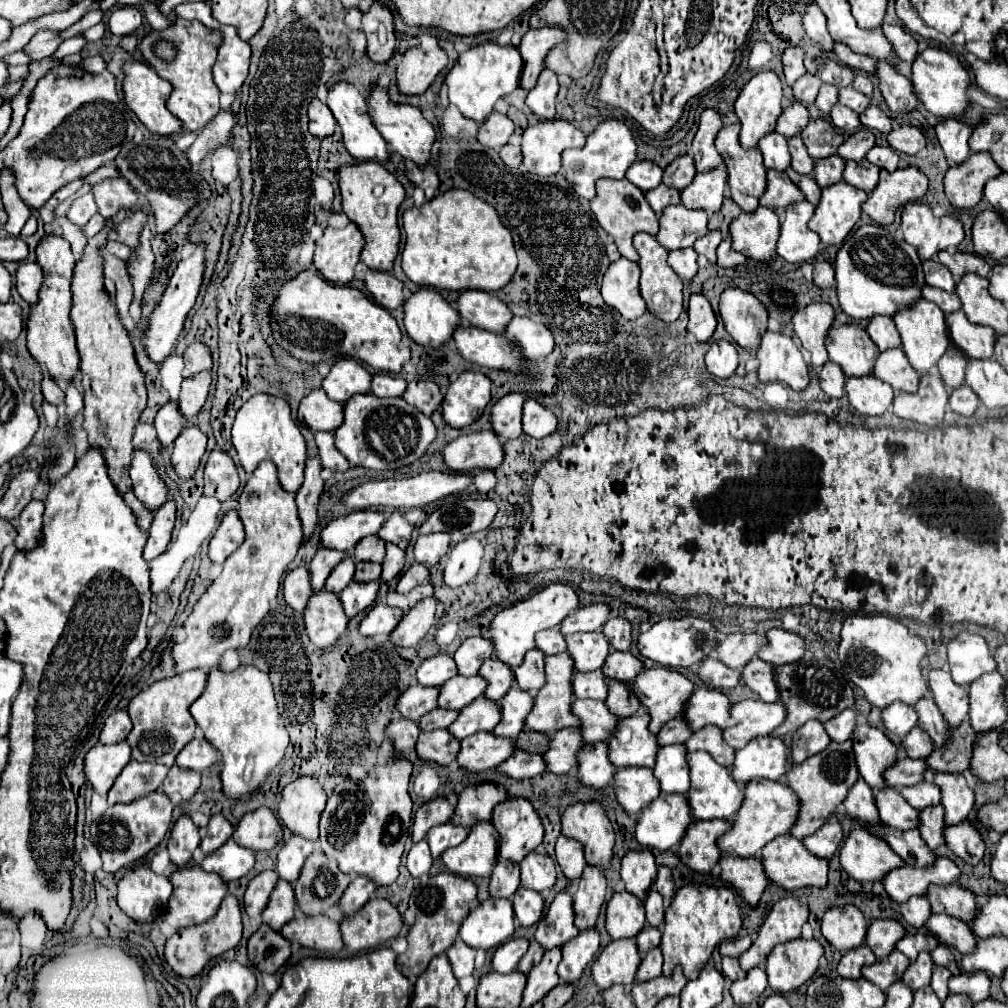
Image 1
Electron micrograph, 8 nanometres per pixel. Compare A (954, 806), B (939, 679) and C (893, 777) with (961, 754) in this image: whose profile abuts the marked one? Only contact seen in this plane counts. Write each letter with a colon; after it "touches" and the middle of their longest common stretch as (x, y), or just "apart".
A: touches (951, 773)
B: touches (959, 723)
C: touches (929, 768)

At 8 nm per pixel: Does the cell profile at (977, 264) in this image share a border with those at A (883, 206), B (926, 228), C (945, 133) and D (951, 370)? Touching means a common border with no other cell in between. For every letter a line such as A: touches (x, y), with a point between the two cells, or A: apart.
A: apart
B: touches (944, 249)
C: apart
D: apart

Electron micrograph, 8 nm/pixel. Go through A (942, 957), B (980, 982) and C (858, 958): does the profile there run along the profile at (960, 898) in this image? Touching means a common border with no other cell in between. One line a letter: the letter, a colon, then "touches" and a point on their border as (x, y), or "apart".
A: apart
B: apart
C: apart

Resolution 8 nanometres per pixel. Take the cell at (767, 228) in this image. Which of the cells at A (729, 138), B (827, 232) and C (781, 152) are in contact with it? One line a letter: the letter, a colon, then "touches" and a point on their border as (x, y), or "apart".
A: touches (751, 212)
B: apart
C: apart

